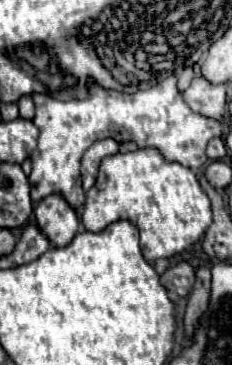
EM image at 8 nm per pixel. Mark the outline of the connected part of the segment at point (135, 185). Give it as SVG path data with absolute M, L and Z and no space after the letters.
M147 147L147 149L137 149L137 151L127 151L127 153L115 153L107 155L101 161L99 167L99 177L93 189L87 191L85 199L85 211L81 217L81 223L85 225L87 231L99 233L103 231L109 223L115 223L119 219L131 221L139 231L141 231L141 251L143 257L153 263L161 257L169 259L197 243L205 229L211 225L211 203L203 189L199 187L199 181L195 173L189 167L183 167L175 161L167 161L157 149Z

